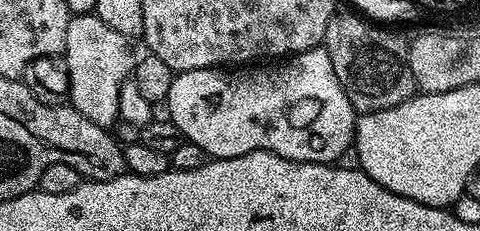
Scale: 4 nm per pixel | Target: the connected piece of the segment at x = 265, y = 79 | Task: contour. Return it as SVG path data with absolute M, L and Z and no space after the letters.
M326 49L297 53L282 63L263 63L246 71L231 71L228 77L223 73L226 72L222 68L175 73L166 98L170 121L188 142L203 147L208 158L240 157L260 149L290 161L329 165L338 162L339 156L352 148L357 114L349 103L349 94L337 79L337 71L333 71L333 59L329 59Z

